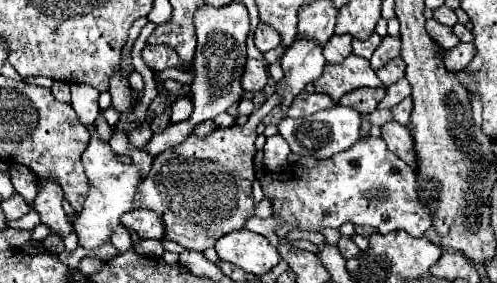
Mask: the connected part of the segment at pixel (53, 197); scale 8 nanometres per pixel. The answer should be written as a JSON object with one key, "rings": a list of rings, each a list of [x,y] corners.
{"rings":[[[39,180],[39,192],[33,202],[33,210],[39,214],[41,224],[45,224],[53,234],[67,236],[73,232],[73,222],[65,214],[63,206],[63,190],[57,186],[57,182],[51,180]]]}

